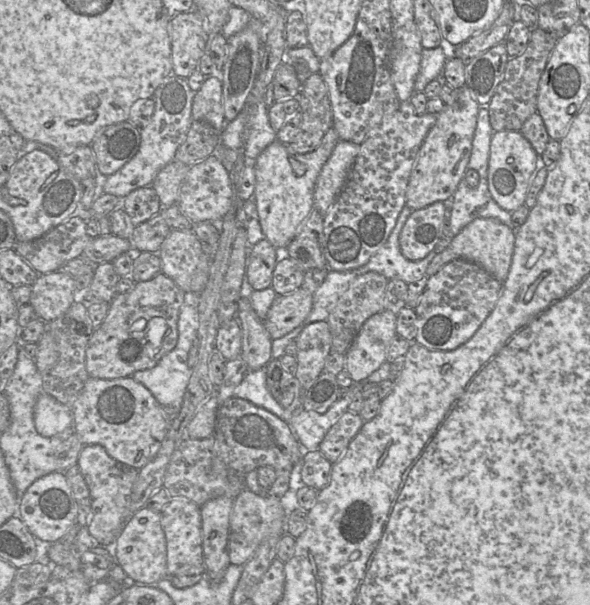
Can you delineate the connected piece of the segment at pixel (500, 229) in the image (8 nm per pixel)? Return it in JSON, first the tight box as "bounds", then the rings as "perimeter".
{"bounds":[426,218,516,283],"perimeter":[[[477,218],[465,226],[444,251],[433,258],[427,268],[426,276],[435,275],[442,267],[455,259],[467,259],[478,264],[503,283],[509,275],[515,241],[516,230],[514,227],[508,227],[495,218]]]}

